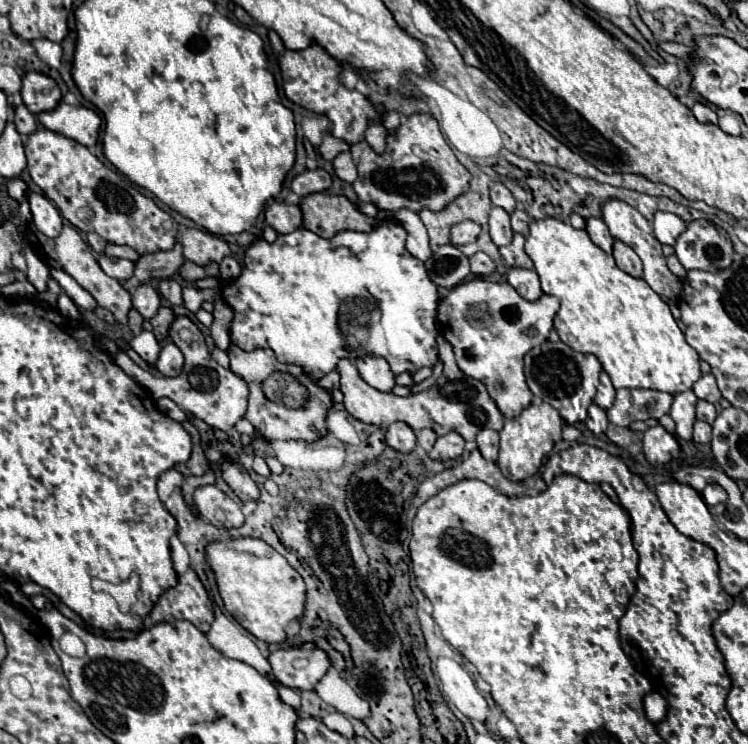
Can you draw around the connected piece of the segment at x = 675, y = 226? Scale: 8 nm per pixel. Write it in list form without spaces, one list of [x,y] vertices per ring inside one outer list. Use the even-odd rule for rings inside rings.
[[[657,212],[653,218],[653,230],[661,244],[675,246],[677,236],[685,230],[685,222],[671,212]]]

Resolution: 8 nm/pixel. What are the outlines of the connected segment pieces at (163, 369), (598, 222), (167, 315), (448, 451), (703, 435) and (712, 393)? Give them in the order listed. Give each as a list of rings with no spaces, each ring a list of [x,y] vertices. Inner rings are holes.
[[[167,342],[161,348],[161,352],[159,352],[155,368],[163,376],[177,376],[177,374],[181,374],[181,370],[183,370],[183,354],[181,354],[181,350],[173,342]]]
[[[587,218],[585,230],[587,230],[587,234],[591,236],[591,240],[593,240],[601,250],[605,250],[607,254],[611,254],[611,248],[613,248],[613,236],[609,234],[607,224],[605,224],[601,218]]]
[[[161,306],[161,310],[157,310],[157,314],[149,320],[153,326],[153,334],[159,342],[165,342],[169,338],[169,326],[173,324],[173,320],[175,320],[175,314],[167,306]]]
[[[449,432],[445,436],[439,436],[433,450],[429,456],[433,460],[449,460],[449,458],[459,458],[463,454],[463,444],[465,440],[457,432]]]
[[[695,422],[695,430],[693,430],[693,442],[697,444],[709,444],[713,438],[711,434],[711,426],[707,422]]]
[[[703,374],[695,384],[693,384],[693,392],[697,394],[697,398],[703,398],[711,404],[719,404],[719,400],[723,398],[721,396],[721,390],[717,388],[717,382],[713,378],[713,374]]]

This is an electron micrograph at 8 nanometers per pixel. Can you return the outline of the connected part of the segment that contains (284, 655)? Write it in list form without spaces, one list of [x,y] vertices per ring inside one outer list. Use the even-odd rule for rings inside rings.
[[[303,642],[301,646],[275,650],[269,654],[269,664],[275,678],[293,690],[313,690],[313,686],[331,668],[327,652],[323,652],[315,642]],[[299,658],[305,660],[303,666],[297,664]]]

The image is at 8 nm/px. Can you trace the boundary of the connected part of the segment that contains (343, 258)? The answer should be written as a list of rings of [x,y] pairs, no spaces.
[[[385,220],[381,222],[379,226],[375,226],[375,230],[371,232],[355,232],[355,230],[343,230],[343,232],[337,232],[333,238],[321,238],[313,232],[309,232],[307,228],[297,228],[295,232],[291,234],[277,234],[277,240],[275,242],[267,242],[267,240],[257,240],[253,242],[247,250],[245,250],[245,260],[243,260],[243,272],[237,280],[229,282],[223,290],[221,290],[221,296],[223,300],[229,304],[229,308],[233,310],[233,320],[229,324],[229,334],[231,334],[231,342],[237,344],[239,348],[243,350],[253,350],[253,348],[271,348],[277,356],[279,362],[293,362],[293,364],[299,364],[303,366],[315,380],[323,378],[325,374],[329,374],[331,370],[337,368],[337,362],[341,358],[349,358],[349,360],[355,360],[355,358],[361,358],[361,356],[367,356],[371,354],[369,350],[369,330],[373,324],[377,322],[371,322],[371,312],[373,314],[381,314],[379,318],[379,324],[381,324],[381,344],[383,346],[383,358],[387,358],[387,362],[391,364],[391,370],[395,374],[401,374],[403,370],[409,370],[409,372],[415,372],[423,366],[433,366],[435,360],[437,360],[437,306],[439,306],[439,296],[437,296],[437,286],[427,278],[427,272],[425,272],[425,266],[421,260],[417,260],[415,256],[411,256],[407,250],[405,250],[405,238],[407,238],[407,232],[403,230],[403,226],[395,220]]]

